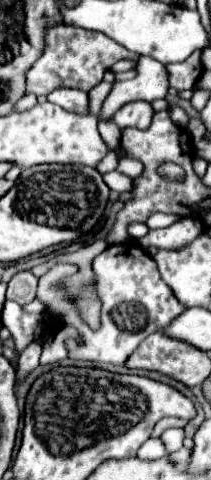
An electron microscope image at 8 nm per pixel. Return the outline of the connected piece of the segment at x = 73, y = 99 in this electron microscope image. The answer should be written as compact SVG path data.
M59 88L59 90L53 90L47 96L47 100L61 106L63 110L77 112L77 114L89 114L89 96L85 92L81 92L81 90Z

